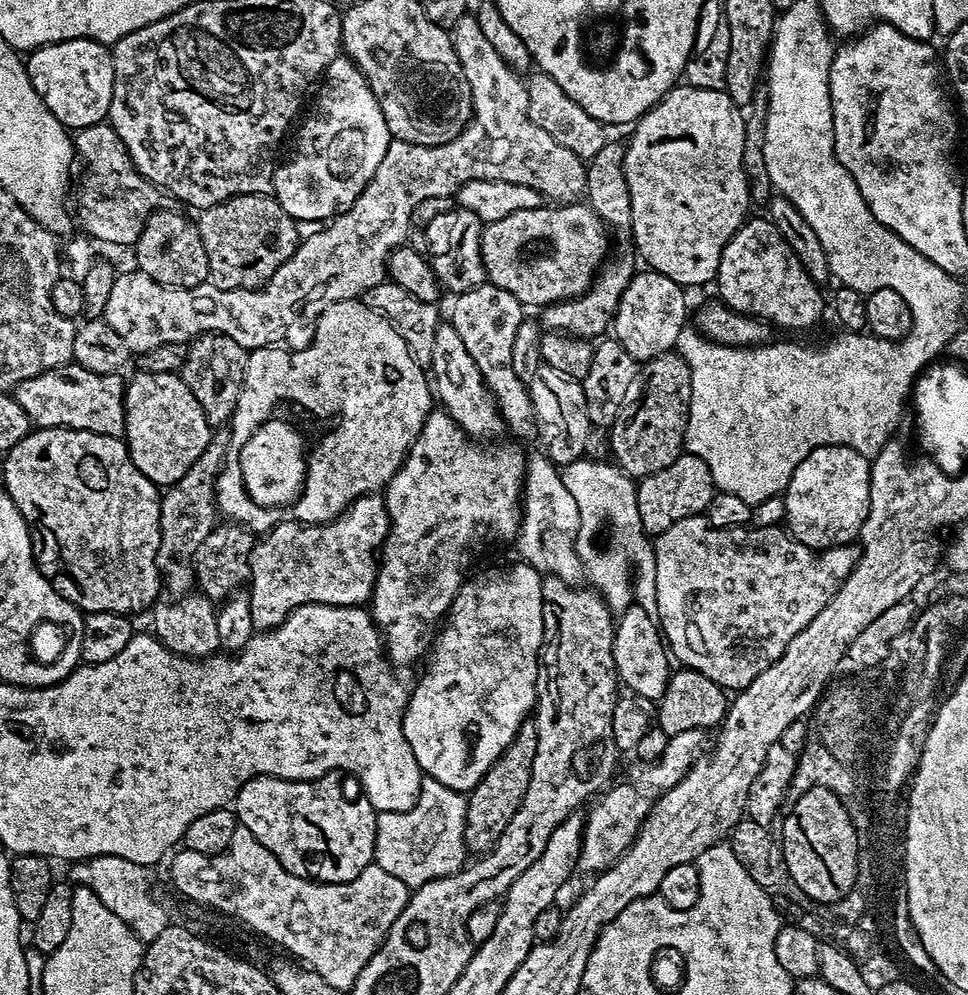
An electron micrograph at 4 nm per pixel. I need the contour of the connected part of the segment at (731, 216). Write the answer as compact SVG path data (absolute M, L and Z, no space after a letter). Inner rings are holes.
M687 82L671 88L659 102L648 111L645 116L635 121L631 129L632 141L627 141L624 150L624 173L626 184L630 186L630 210L632 211L632 231L630 240L636 243L640 256L645 260L647 267L658 274L666 274L666 278L674 278L674 282L685 286L691 284L711 285L716 279L716 271L722 258L722 250L730 242L730 238L740 229L749 215L750 201L748 198L748 179L742 166L742 150L744 149L744 122L746 119L741 105L728 97L727 91L702 90L691 88Z

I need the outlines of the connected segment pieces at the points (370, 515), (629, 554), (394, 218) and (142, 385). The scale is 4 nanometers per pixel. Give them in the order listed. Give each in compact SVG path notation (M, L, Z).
M369 494L360 496L354 501L350 508L347 508L342 515L334 520L329 520L326 524L302 524L295 520L282 520L275 524L267 532L259 537L258 543L252 549L252 574L250 577L250 591L248 592L248 601L250 602L250 614L252 615L252 626L256 630L267 630L276 628L283 622L293 610L298 606L307 604L329 604L330 606L364 606L372 599L372 588L376 584L376 570L378 567L378 553L383 549L384 539L388 537L388 511L384 505L383 495Z
M585 458L563 465L560 477L566 490L574 494L574 502L578 502L580 525L576 549L584 563L587 583L604 597L616 614L632 607L632 592L637 601L655 601L656 549L644 531L642 518L638 518L638 498L633 477L627 476L615 463Z
M465 14L456 25L450 30L452 45L458 54L458 62L462 62L462 74L466 74L466 82L470 82L470 90L472 91L472 121L466 126L466 130L462 130L462 134L458 134L458 138L454 138L450 142L446 142L442 146L418 146L410 142L402 142L401 140L389 139L388 149L382 158L382 162L378 162L378 170L374 170L374 174L370 178L370 182L362 190L362 194L345 212L341 212L322 230L320 234L314 235L312 238L301 240L297 246L295 254L286 261L286 263L273 274L271 280L264 285L263 288L239 288L238 290L222 290L218 286L214 286L211 282L205 282L194 286L193 288L168 288L165 284L154 282L154 278L150 278L144 272L139 270L131 270L132 272L122 271L116 276L116 281L113 284L113 289L110 291L110 298L106 301L105 312L103 319L110 326L114 326L115 332L122 337L122 342L126 342L129 353L139 354L146 350L154 350L154 346L166 346L166 342L178 342L179 344L188 344L196 339L197 336L204 335L205 332L220 332L226 338L234 338L234 342L238 342L238 346L246 349L267 348L269 346L287 346L289 349L304 348L312 340L314 325L317 318L324 313L326 306L330 306L334 302L342 302L343 300L355 300L363 297L366 290L370 290L370 286L378 286L385 283L386 269L388 267L388 256L400 245L407 241L410 231L410 221L412 218L412 209L418 206L418 202L422 202L422 198L438 198L439 196L452 196L466 182L471 180L497 180L498 182L518 182L518 186L530 186L530 190L538 190L541 197L550 199L552 202L572 202L577 198L585 195L586 189L586 174L588 173L585 161L578 158L578 154L574 154L571 150L566 150L566 146L558 146L558 142L554 142L554 138L550 134L546 134L546 130L542 130L542 126L538 126L530 118L530 106L528 105L528 86L522 79L521 73L518 73L504 61L502 54L498 54L498 50L494 50L494 46L490 46L486 34L482 34L482 26L478 26L475 15Z
M137 371L136 377L127 381L124 390L124 435L128 453L157 486L167 486L178 482L190 466L206 450L213 429L206 422L206 414L202 414L202 406L198 406L198 398L190 394L190 386L175 372L170 374L150 374Z

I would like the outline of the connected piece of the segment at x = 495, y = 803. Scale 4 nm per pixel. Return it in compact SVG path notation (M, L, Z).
M529 718L518 726L518 734L502 750L498 762L486 770L484 777L467 793L466 826L464 827L464 847L469 853L483 854L492 849L502 838L510 818L518 814L522 798L526 798L526 786L530 786L530 770L534 770L534 754L538 754L538 730L535 719Z

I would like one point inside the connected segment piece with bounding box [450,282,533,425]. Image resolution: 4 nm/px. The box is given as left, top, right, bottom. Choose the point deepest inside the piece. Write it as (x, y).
(486, 317)

